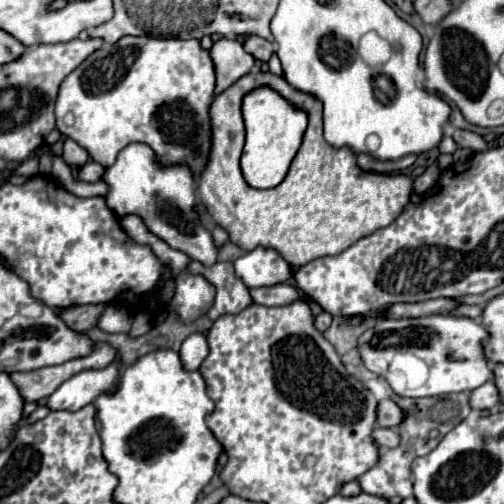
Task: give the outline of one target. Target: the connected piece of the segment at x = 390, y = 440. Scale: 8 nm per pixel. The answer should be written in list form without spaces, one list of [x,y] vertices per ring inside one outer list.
[[[374,427],[372,431],[372,441],[380,447],[380,449],[390,449],[396,447],[400,443],[400,437],[396,433],[396,429],[384,429],[384,427]]]

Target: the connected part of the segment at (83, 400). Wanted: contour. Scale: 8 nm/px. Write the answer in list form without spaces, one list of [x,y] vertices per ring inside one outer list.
[[[116,359],[114,365],[108,365],[106,369],[86,369],[86,373],[78,373],[70,377],[70,381],[64,381],[50,397],[46,407],[52,411],[78,411],[84,405],[92,403],[100,393],[114,391],[116,381],[120,377],[120,361]]]

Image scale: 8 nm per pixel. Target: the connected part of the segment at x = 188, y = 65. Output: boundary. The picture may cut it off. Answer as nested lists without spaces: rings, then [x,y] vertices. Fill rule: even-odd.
[[[122,37],[118,43],[114,45],[104,45],[102,49],[94,51],[86,61],[82,61],[60,85],[60,93],[58,93],[58,101],[56,101],[56,127],[58,131],[64,135],[64,137],[70,137],[74,139],[78,145],[82,145],[90,157],[96,161],[96,163],[102,163],[104,167],[106,165],[112,165],[114,163],[114,157],[130,143],[134,141],[146,141],[154,153],[158,153],[158,157],[162,157],[162,161],[186,161],[192,169],[194,169],[194,177],[198,177],[198,173],[204,169],[206,161],[208,161],[208,153],[210,153],[210,119],[208,119],[208,107],[210,107],[210,101],[214,97],[214,83],[216,83],[216,77],[214,77],[214,63],[210,61],[210,55],[208,51],[204,51],[200,47],[200,41],[198,39],[188,39],[188,41],[182,41],[182,39],[154,39],[154,37]]]

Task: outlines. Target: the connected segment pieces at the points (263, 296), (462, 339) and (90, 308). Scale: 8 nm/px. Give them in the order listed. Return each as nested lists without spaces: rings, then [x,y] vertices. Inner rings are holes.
[[[272,285],[272,287],[258,287],[258,289],[250,289],[250,297],[254,303],[260,303],[260,305],[268,305],[268,307],[274,307],[274,305],[286,305],[290,301],[296,301],[300,299],[298,297],[298,291],[290,285]]]
[[[428,315],[428,317],[406,317],[406,319],[380,319],[374,327],[366,329],[356,343],[362,363],[368,371],[384,377],[392,391],[400,397],[438,397],[454,391],[472,391],[492,379],[492,369],[484,359],[482,345],[486,341],[486,329],[468,317],[454,315]]]
[[[78,305],[70,309],[62,309],[58,317],[74,331],[86,331],[90,327],[96,327],[96,321],[106,305]]]

